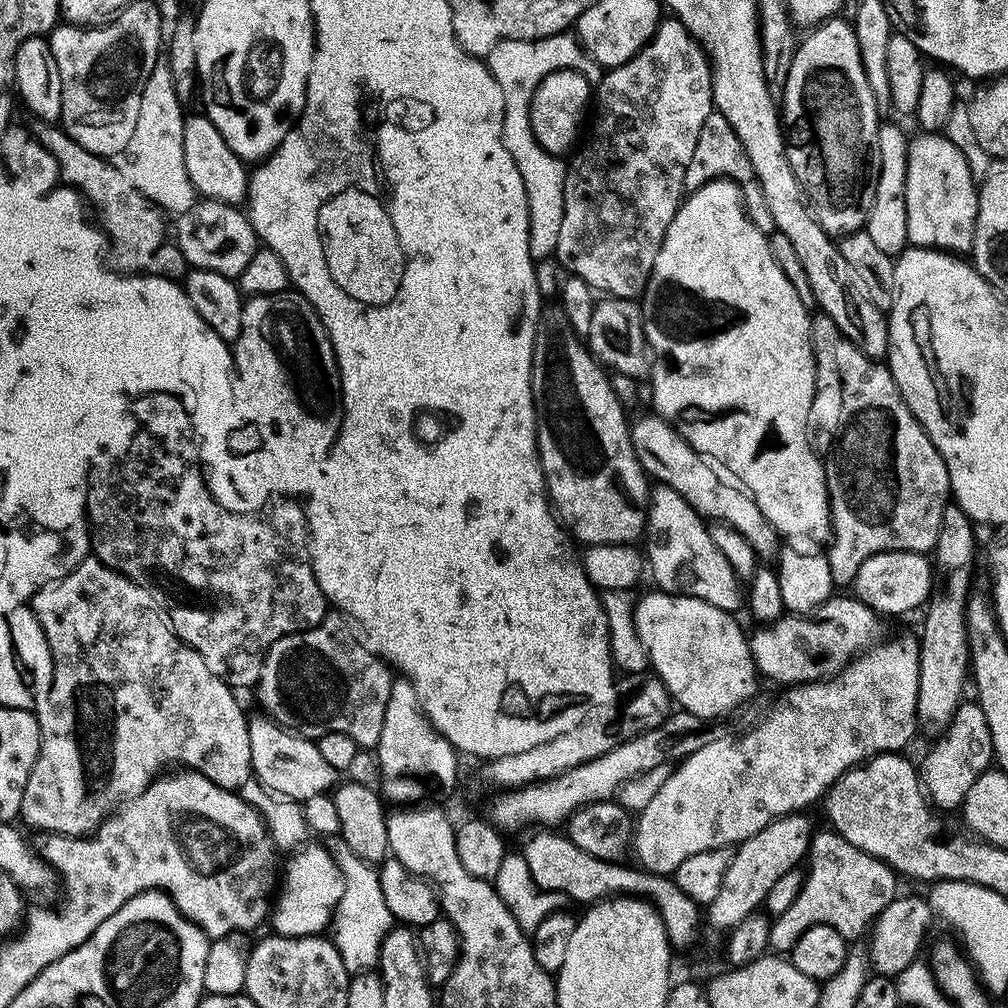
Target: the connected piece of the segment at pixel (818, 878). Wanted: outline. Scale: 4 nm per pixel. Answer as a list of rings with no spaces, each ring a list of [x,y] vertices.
[[[835,830],[817,831],[806,855],[804,885],[794,898],[794,906],[771,921],[772,929],[768,939],[769,949],[776,954],[791,953],[792,947],[810,930],[810,926],[825,924],[849,942],[856,942],[860,935],[867,933],[879,915],[898,895],[896,889],[897,873],[884,861],[850,846]]]

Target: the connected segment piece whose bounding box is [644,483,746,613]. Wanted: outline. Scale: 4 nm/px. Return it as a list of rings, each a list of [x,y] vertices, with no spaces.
[[[657,483],[648,494],[648,511],[644,522],[644,536],[652,532],[698,532],[698,548],[700,548],[700,594],[698,599],[710,602],[710,606],[718,606],[718,610],[735,613],[736,607],[743,605],[746,592],[742,581],[734,574],[734,566],[722,554],[722,550],[714,542],[709,525],[699,514],[678,494],[678,490],[670,490],[670,486]]]

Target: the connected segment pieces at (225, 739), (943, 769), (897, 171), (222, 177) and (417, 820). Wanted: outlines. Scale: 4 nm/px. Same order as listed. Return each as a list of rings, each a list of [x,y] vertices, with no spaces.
[[[87,558],[61,580],[38,589],[32,596],[30,607],[45,632],[53,658],[53,685],[50,686],[47,699],[41,701],[41,710],[35,713],[41,734],[40,749],[26,780],[20,808],[22,820],[30,827],[41,828],[39,831],[44,834],[57,832],[63,836],[87,836],[95,832],[101,822],[112,815],[117,805],[137,796],[161,773],[173,766],[183,766],[185,769],[200,772],[206,778],[210,778],[210,782],[233,790],[240,790],[247,780],[253,779],[248,733],[249,717],[244,716],[243,710],[240,709],[240,704],[236,701],[237,693],[219,680],[210,670],[210,666],[206,666],[206,662],[202,662],[202,654],[195,652],[180,639],[180,635],[168,623],[168,617],[162,611],[157,597],[147,588],[136,584],[120,572],[107,568],[103,560]]]
[[[961,702],[956,708],[950,726],[946,726],[946,730],[933,744],[936,745],[925,754],[924,761],[919,761],[918,764],[925,797],[937,809],[959,809],[970,786],[974,786],[974,782],[983,772],[989,771],[994,760],[990,727],[987,726],[986,716],[982,714],[979,704]]]
[[[883,123],[879,130],[879,180],[875,190],[875,200],[868,215],[864,230],[882,250],[891,256],[899,255],[909,243],[907,234],[907,212],[905,198],[905,178],[909,137],[896,124]]]
[[[206,114],[185,115],[182,150],[186,174],[201,197],[235,206],[243,205],[247,201],[249,169],[245,161],[240,160],[238,154],[230,150],[230,146],[226,146],[226,138],[218,134],[218,126],[214,126],[214,122],[210,122]]]
[[[404,806],[387,813],[389,853],[395,860],[402,862],[406,870],[421,876],[435,888],[443,919],[450,921],[460,935],[460,952],[468,952],[468,956],[528,956],[532,941],[520,929],[518,922],[514,922],[514,914],[510,914],[506,902],[502,902],[502,898],[489,881],[471,876],[466,866],[462,866],[462,861],[458,859],[453,821],[448,821],[447,814],[440,808],[424,807],[428,806]]]

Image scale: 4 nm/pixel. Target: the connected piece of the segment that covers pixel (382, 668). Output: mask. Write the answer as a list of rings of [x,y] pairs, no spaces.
[[[329,614],[318,626],[278,637],[264,657],[258,693],[264,707],[261,709],[277,724],[289,723],[289,696],[294,703],[308,703],[310,711],[321,712],[331,731],[354,738],[361,749],[372,750],[382,734],[382,718],[386,702],[390,702],[394,672],[368,649],[367,643],[356,641],[351,627],[343,615]]]

